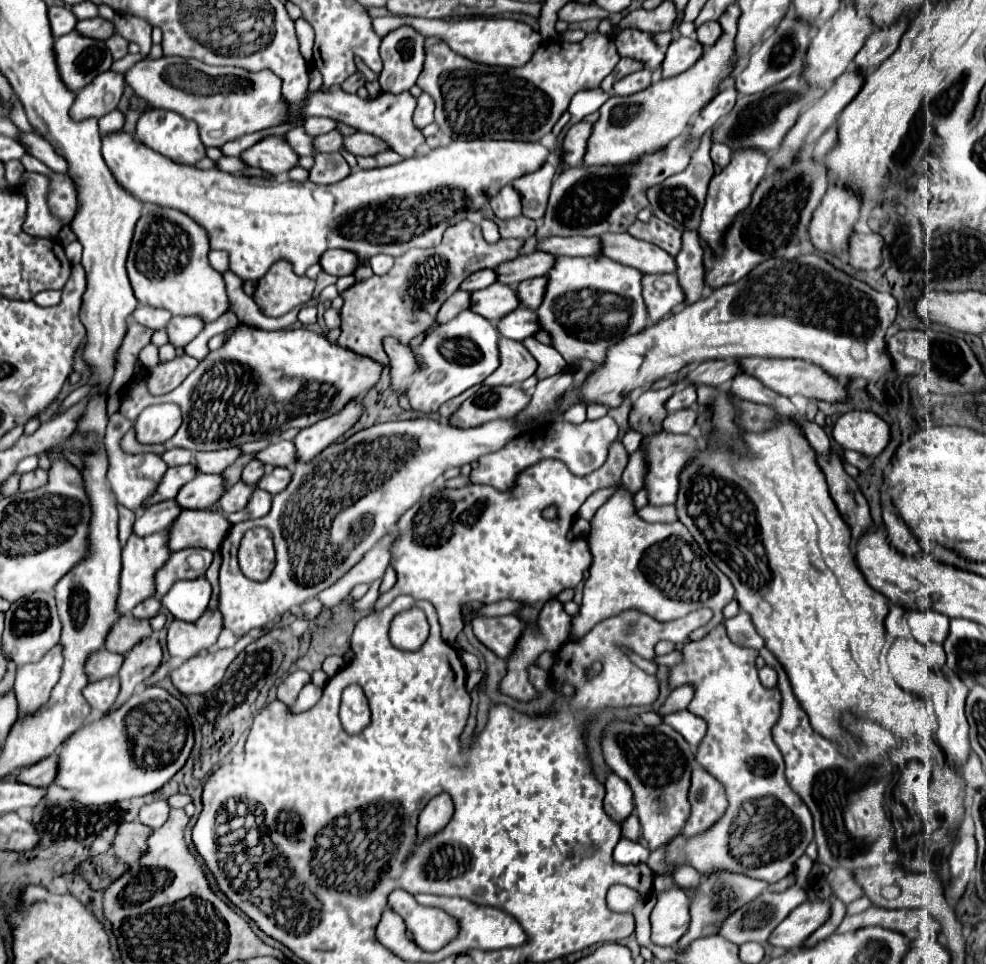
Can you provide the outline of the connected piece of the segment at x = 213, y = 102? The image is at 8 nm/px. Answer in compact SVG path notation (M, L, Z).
M163 56L159 60L141 60L133 68L127 70L127 84L135 90L139 98L143 98L153 108L179 112L187 120L195 120L199 126L199 134L205 146L223 146L231 140L237 140L245 134L261 132L265 128L281 126L291 120L289 112L273 112L273 106L283 102L281 98L281 80L273 72L247 72L245 68L235 66L211 66L201 60L187 60L179 56Z

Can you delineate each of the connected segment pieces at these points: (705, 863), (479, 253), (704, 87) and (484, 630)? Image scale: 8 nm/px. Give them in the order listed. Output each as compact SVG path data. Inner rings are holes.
M717 626L699 642L689 642L683 648L683 654L685 662L671 668L671 688L677 688L681 684L695 686L695 698L691 700L687 710L701 716L709 726L703 742L699 744L697 762L711 776L717 776L717 780L725 786L729 808L725 816L707 832L689 840L681 834L675 836L663 850L653 852L647 864L655 874L667 874L669 864L689 864L701 874L711 874L715 870L731 870L773 884L795 870L795 862L805 854L807 846L813 840L811 812L787 784L783 756L779 754L779 748L775 748L775 740L771 740L771 724L779 720L781 694L777 688L769 690L759 682L759 674L755 668L755 658L759 656L759 652L755 648L733 644L723 626Z
M463 220L447 228L439 246L427 250L409 250L395 258L395 266L387 274L371 276L369 280L353 284L341 294L345 298L345 306L341 310L341 336L337 344L381 364L389 364L383 350L383 340L387 336L399 340L399 344L409 344L419 334L425 334L435 326L435 316L443 306L443 300L457 292L459 284L467 276L477 270L497 268L503 262L515 260L521 246L523 240L515 238L499 238L497 242L489 244L483 238L481 228L471 220Z
M733 4L729 6L729 10L721 16L721 24L723 24L723 36L719 38L719 42L715 44L715 48L707 48L703 58L687 72L675 76L675 78L663 78L655 84L651 84L647 90L643 92L637 92L637 94L631 94L629 98L623 98L623 96L611 96L601 108L599 108L599 120L593 124L593 132L587 140L587 154L585 154L585 164L625 164L625 162L633 162L637 160L643 152L655 152L657 148L663 148L669 140L673 140L675 136L679 136L693 114L697 114L709 100L713 100L713 96L719 92L719 86L731 76L731 70L733 70L733 64L731 60L735 58L735 52L733 52L733 38L735 38L735 32L737 32L737 20L739 20L741 12L739 12L739 6Z
M479 616L471 620L475 636L497 656L507 658L513 648L517 638L523 632L523 622L519 616Z

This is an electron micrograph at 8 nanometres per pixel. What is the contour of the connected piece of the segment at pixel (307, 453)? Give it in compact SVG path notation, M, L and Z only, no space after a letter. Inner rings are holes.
M351 400L347 408L337 412L335 416L329 416L327 420L321 420L319 424L313 424L309 428L303 428L295 436L295 446L297 446L297 456L299 460L311 460L331 444L335 444L347 430L355 426L357 420L361 420L365 412L365 406L359 400Z

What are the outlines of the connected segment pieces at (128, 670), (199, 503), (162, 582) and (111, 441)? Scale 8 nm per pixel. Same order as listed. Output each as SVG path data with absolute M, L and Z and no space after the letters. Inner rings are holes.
M149 636L143 642L139 642L125 656L125 662L121 666L121 672L119 672L121 692L119 692L119 698L115 700L113 708L109 708L109 712L123 706L131 698L135 686L145 682L149 676L153 676L153 672L161 666L161 660L163 660L163 650L159 646L157 636Z
M197 474L195 480L191 480L189 484L185 484L179 490L177 502L181 508L205 510L205 508L219 504L223 490L227 490L227 482L225 482L223 474L219 474L219 476Z
M187 548L187 550L173 552L169 562L157 572L157 578L155 578L157 596L159 598L165 596L165 592L171 590L171 586L177 580L193 580L203 576L211 560L213 560L213 552L203 548Z
M113 414L109 418L105 438L103 438L103 444L107 450L107 460L109 460L107 482L109 482L115 498L117 498L117 502L127 506L129 510L133 510L139 516L147 510L147 500L151 500L151 494L155 494L159 480L163 480L163 472L167 472L167 464L163 464L163 458L157 454L135 454L135 456L125 454L119 448L119 440L127 432L127 428L129 428L129 420L123 418L121 414Z

